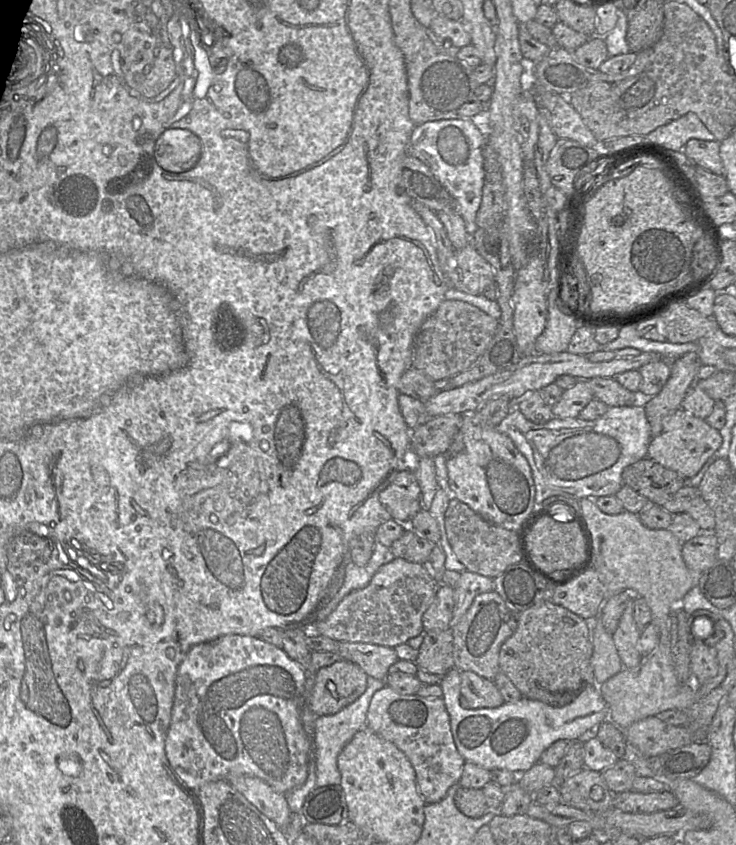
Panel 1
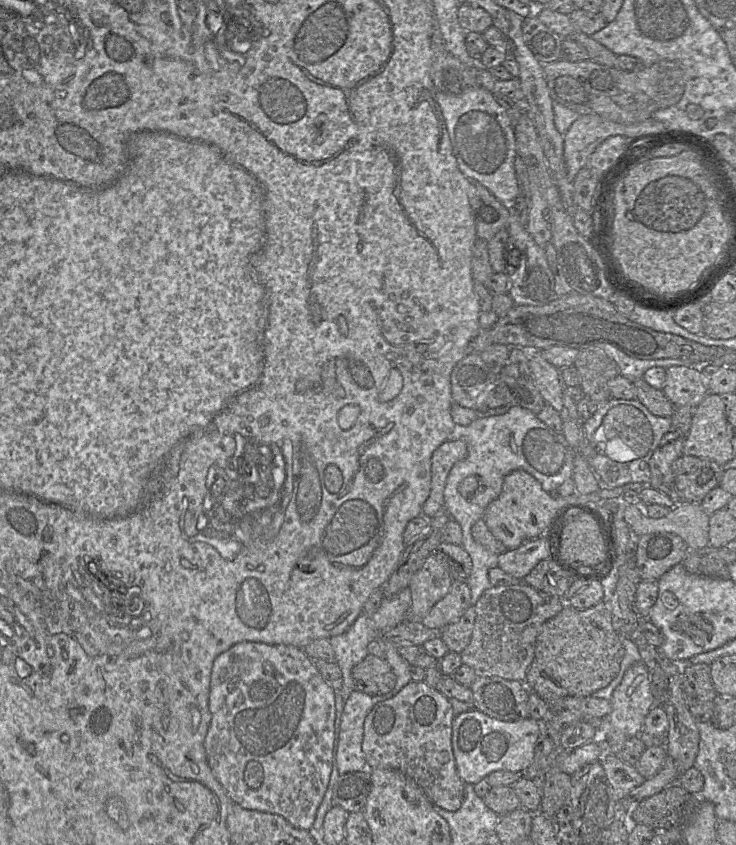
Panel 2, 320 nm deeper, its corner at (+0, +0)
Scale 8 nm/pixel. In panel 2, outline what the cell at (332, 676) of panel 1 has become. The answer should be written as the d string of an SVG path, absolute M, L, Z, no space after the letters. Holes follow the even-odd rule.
M368 654L351 671L355 690L368 695L389 693L396 684L396 675L387 660Z

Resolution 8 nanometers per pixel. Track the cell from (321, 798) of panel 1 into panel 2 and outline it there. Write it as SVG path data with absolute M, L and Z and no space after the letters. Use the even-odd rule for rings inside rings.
M366 762L361 771L339 776L333 788L332 806L340 806L349 813L363 811L371 787L371 769Z

